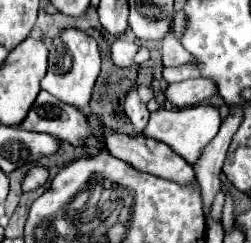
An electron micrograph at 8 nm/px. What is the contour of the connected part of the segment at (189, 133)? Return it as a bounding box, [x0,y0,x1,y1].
[142,105,220,163]

